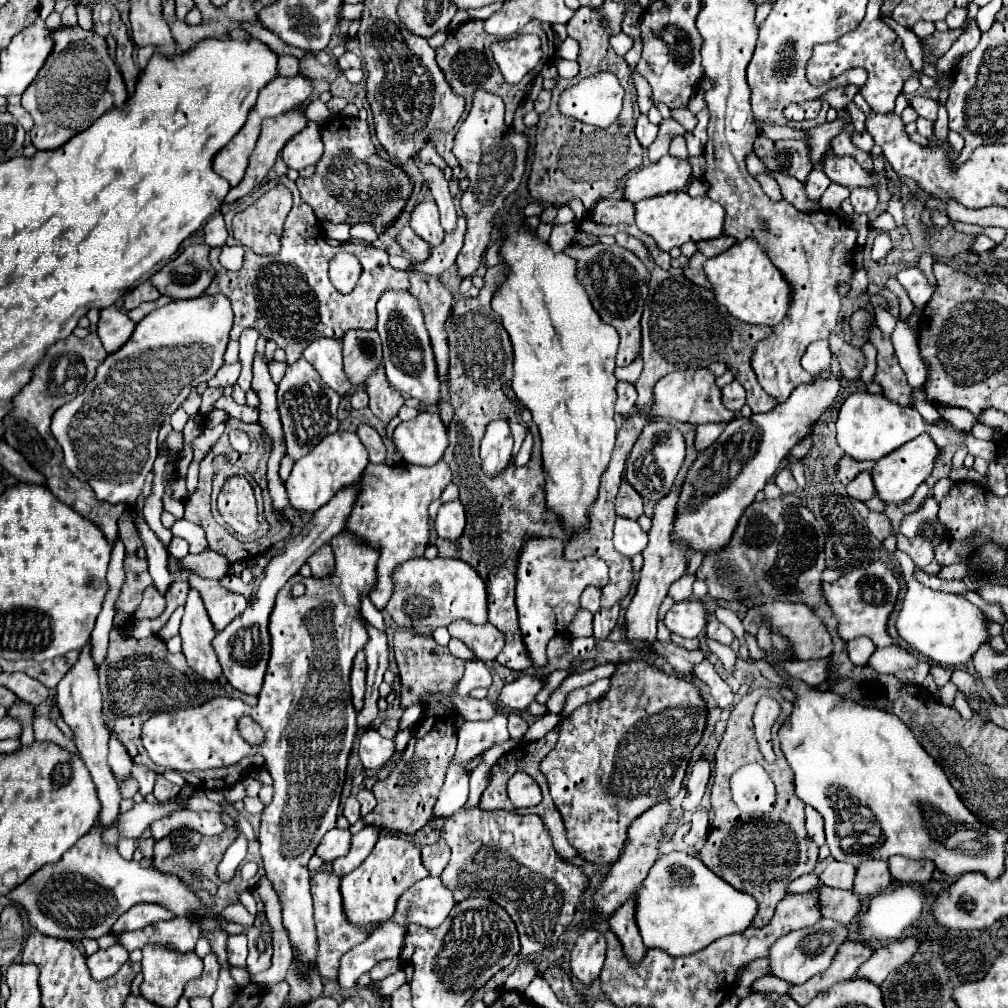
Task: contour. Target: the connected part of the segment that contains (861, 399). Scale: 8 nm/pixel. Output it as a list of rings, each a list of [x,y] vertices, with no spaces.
[[[857,392],[851,394],[843,406],[839,408],[839,418],[837,418],[837,444],[841,446],[841,450],[855,458],[855,460],[879,460],[887,454],[891,454],[893,450],[897,450],[899,446],[907,444],[909,440],[921,436],[921,434],[929,434],[933,438],[933,442],[937,442],[939,448],[945,446],[961,446],[963,442],[967,442],[969,454],[971,456],[981,456],[985,460],[993,460],[995,458],[995,444],[991,440],[977,440],[971,434],[957,434],[951,426],[935,422],[929,424],[921,418],[921,414],[913,408],[903,408],[891,400],[887,400],[883,394],[869,394],[869,392]]]

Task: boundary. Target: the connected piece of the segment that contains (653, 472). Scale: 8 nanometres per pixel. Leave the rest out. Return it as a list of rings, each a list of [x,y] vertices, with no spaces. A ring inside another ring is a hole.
[[[649,420],[635,442],[627,464],[625,464],[625,476],[627,482],[645,498],[645,502],[659,502],[667,492],[671,492],[673,482],[677,478],[677,472],[685,460],[685,436],[673,422],[669,420]]]

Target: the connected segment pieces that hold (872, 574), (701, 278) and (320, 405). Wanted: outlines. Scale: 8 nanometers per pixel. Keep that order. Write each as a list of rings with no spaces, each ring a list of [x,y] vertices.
[[[873,562],[865,568],[857,568],[839,576],[835,582],[823,582],[823,596],[827,606],[833,610],[839,622],[839,636],[843,640],[853,640],[857,636],[867,636],[875,646],[893,644],[887,634],[887,618],[895,606],[899,584],[893,572],[883,562]]]
[[[695,252],[695,254],[689,258],[687,268],[683,268],[683,274],[685,274],[691,282],[709,288],[711,284],[707,284],[707,278],[705,278],[705,274],[703,274],[703,262],[705,262],[705,260],[707,260],[707,258],[705,258],[701,252]]]
[[[303,358],[297,360],[295,364],[287,366],[285,376],[279,382],[277,400],[279,400],[279,414],[281,414],[285,438],[287,438],[287,456],[291,456],[293,460],[299,460],[307,452],[311,452],[311,448],[315,448],[315,444],[319,444],[325,436],[337,432],[337,428],[339,428],[339,420],[337,420],[339,396],[337,396],[337,392],[327,388],[327,384],[323,384],[323,380],[319,380],[319,374],[315,372],[315,368],[311,368],[311,364],[307,364],[307,360],[303,360]]]

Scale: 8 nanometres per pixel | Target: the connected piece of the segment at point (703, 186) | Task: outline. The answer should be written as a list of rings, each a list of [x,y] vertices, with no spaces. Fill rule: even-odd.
[[[693,179],[687,189],[689,196],[705,196],[709,190],[709,183],[705,179]]]

